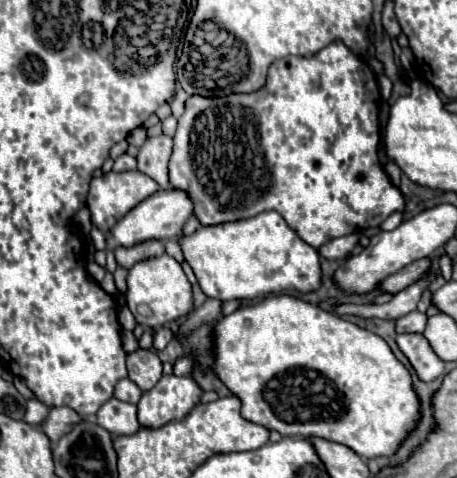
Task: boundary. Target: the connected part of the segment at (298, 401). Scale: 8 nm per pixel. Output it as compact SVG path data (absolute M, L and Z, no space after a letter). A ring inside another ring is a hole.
M278 294L278 296L268 296L258 304L248 304L238 308L236 312L220 318L216 322L216 326L212 328L212 344L214 344L214 366L212 370L216 372L216 376L224 382L224 386L240 398L242 402L242 416L254 424L260 424L268 430L278 430L284 436L320 436L338 444L348 446L350 450L354 450L360 458L374 458L374 456L388 456L392 452L396 452L396 448L400 446L400 442L404 440L406 432L414 428L416 420L418 420L418 396L412 390L412 378L408 374L408 370L394 358L390 346L376 334L358 328L352 322L342 320L336 314L330 314L326 310L322 310L320 306L308 304L300 298L294 298L290 294Z

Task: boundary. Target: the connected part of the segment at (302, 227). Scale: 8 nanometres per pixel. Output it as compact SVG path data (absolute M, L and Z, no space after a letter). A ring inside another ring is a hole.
M334 40L324 46L314 56L286 56L276 60L270 70L266 84L260 90L248 94L230 94L222 98L204 98L204 96L190 96L186 100L184 114L178 118L178 128L174 134L174 150L170 156L170 184L174 188L186 188L194 200L194 214L200 218L204 226L234 222L242 218L256 216L266 210L276 210L288 226L312 248L320 248L332 238L346 236L350 232L360 232L366 228L380 226L392 212L404 208L402 192L390 182L388 174L380 166L380 122L378 122L378 102L380 102L380 86L376 80L374 70L368 62L352 52L342 40Z

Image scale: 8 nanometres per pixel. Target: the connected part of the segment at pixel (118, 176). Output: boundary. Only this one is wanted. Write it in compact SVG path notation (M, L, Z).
M132 170L132 172L108 172L100 178L94 178L92 184L90 184L90 192L88 192L88 210L90 210L90 216L92 216L92 224L96 228L100 228L104 234L110 232L116 222L120 218L126 216L126 212L130 212L136 204L140 204L144 198L152 196L160 186L146 174L138 172L138 170Z

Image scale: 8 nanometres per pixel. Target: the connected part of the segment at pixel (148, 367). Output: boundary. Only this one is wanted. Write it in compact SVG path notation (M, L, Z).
M136 350L134 354L126 356L128 378L134 380L144 392L152 390L156 382L162 378L162 362L150 350Z

